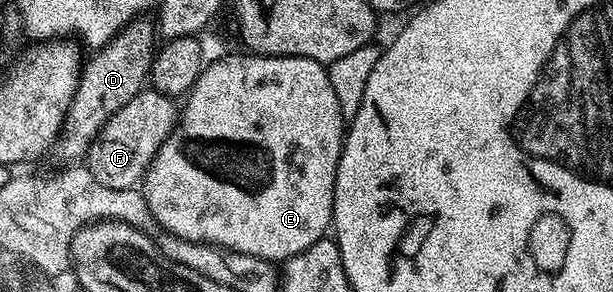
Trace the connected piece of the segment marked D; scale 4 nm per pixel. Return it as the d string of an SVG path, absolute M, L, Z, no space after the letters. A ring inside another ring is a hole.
M139 17L129 23L111 43L93 54L95 57L91 63L89 60L83 66L76 97L72 99L72 105L66 114L62 134L52 148L52 155L62 165L81 164L89 156L90 146L94 144L106 122L147 86L150 66L154 64L156 54L156 23L153 18L146 18L150 17Z

